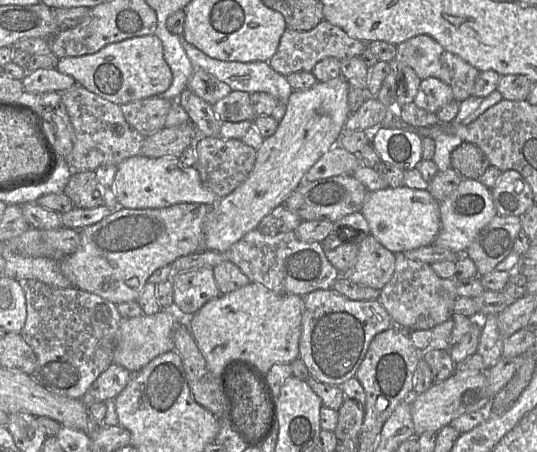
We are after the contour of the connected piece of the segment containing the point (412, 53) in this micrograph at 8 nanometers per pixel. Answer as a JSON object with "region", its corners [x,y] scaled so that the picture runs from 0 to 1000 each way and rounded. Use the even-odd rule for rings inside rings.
{"region":[[[777,77],[737,100],[736,142],[764,146],[788,177],[801,170],[816,173],[838,188],[845,221],[858,226],[881,210],[881,195],[892,155],[853,122],[832,113],[819,95],[799,77]]]}

